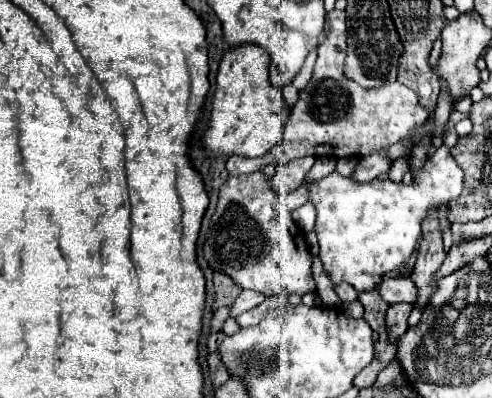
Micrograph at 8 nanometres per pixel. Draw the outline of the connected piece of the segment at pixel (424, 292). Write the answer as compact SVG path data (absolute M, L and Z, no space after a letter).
M430 214L430 218L426 218L422 222L422 242L420 242L420 250L418 250L418 260L416 266L410 274L412 282L416 284L418 290L418 306L420 310L426 308L426 302L432 298L432 294L436 292L436 272L442 266L442 262L446 260L446 252L442 248L442 232L438 228L438 214Z

